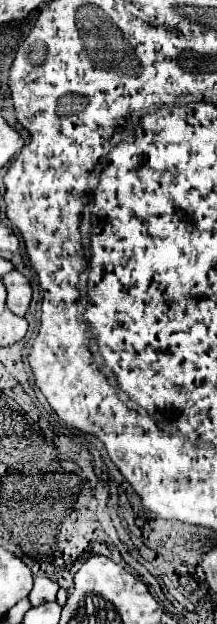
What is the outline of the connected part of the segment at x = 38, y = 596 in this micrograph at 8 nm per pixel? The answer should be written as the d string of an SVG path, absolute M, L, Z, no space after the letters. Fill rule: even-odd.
M34 578L34 588L28 598L34 606L44 604L44 602L52 602L56 598L58 590L60 590L60 586L56 582L52 582L50 578Z

